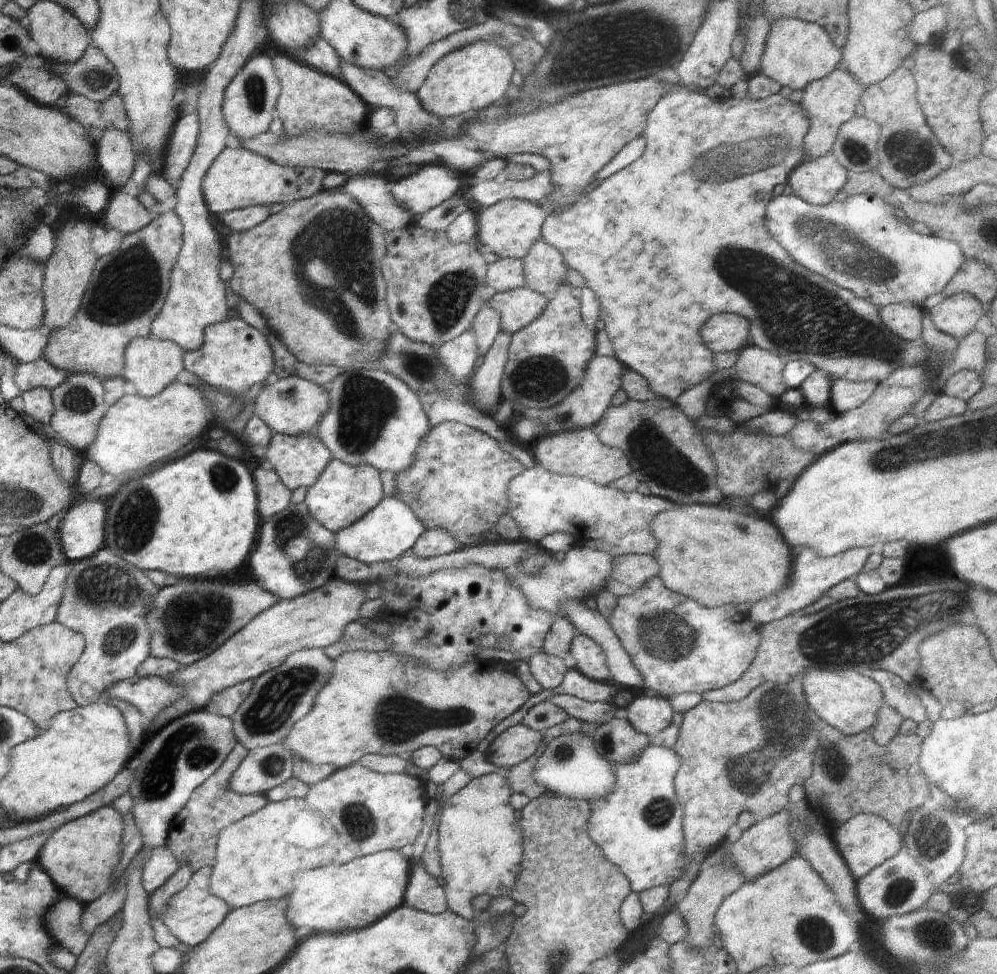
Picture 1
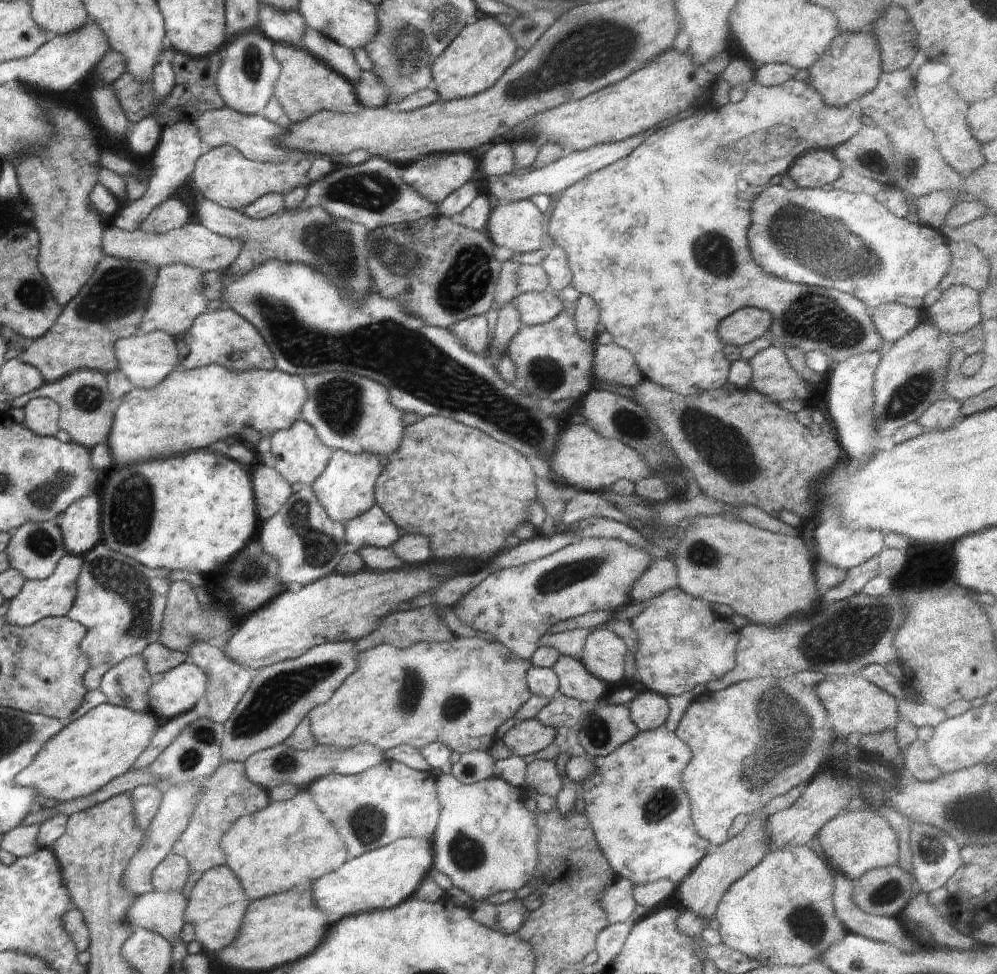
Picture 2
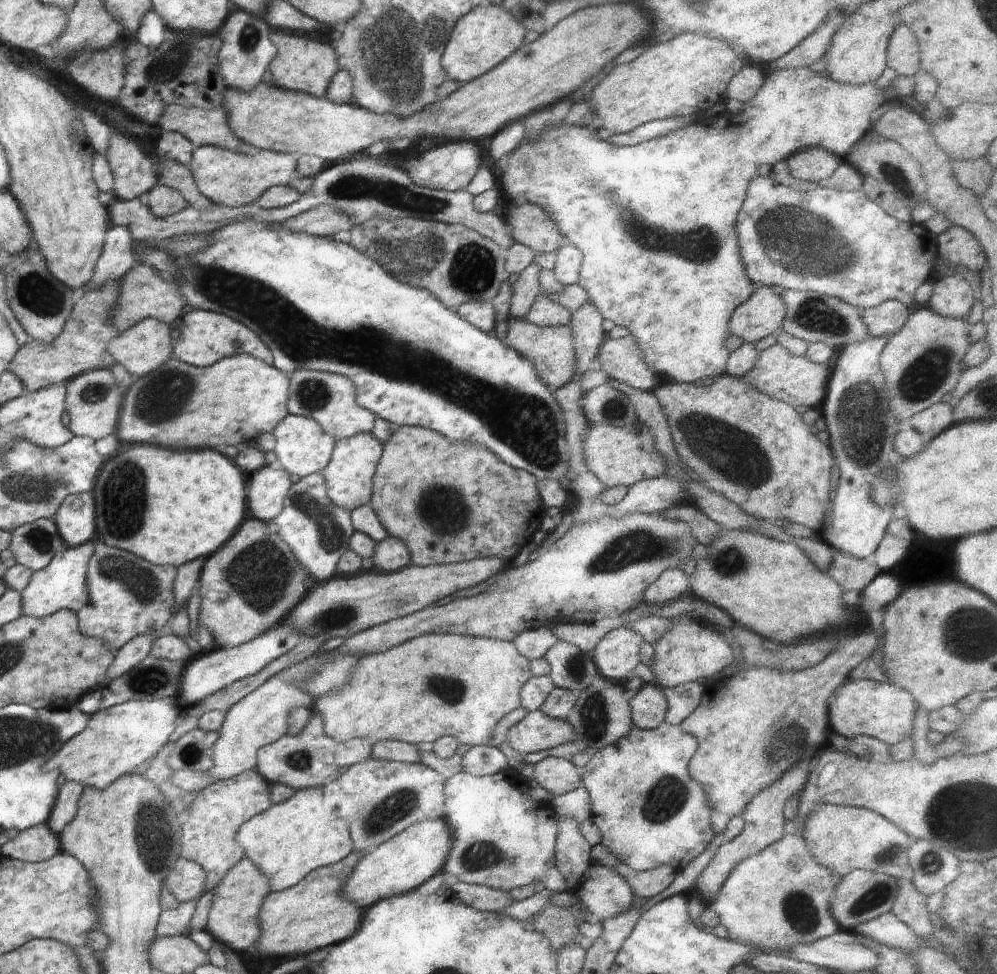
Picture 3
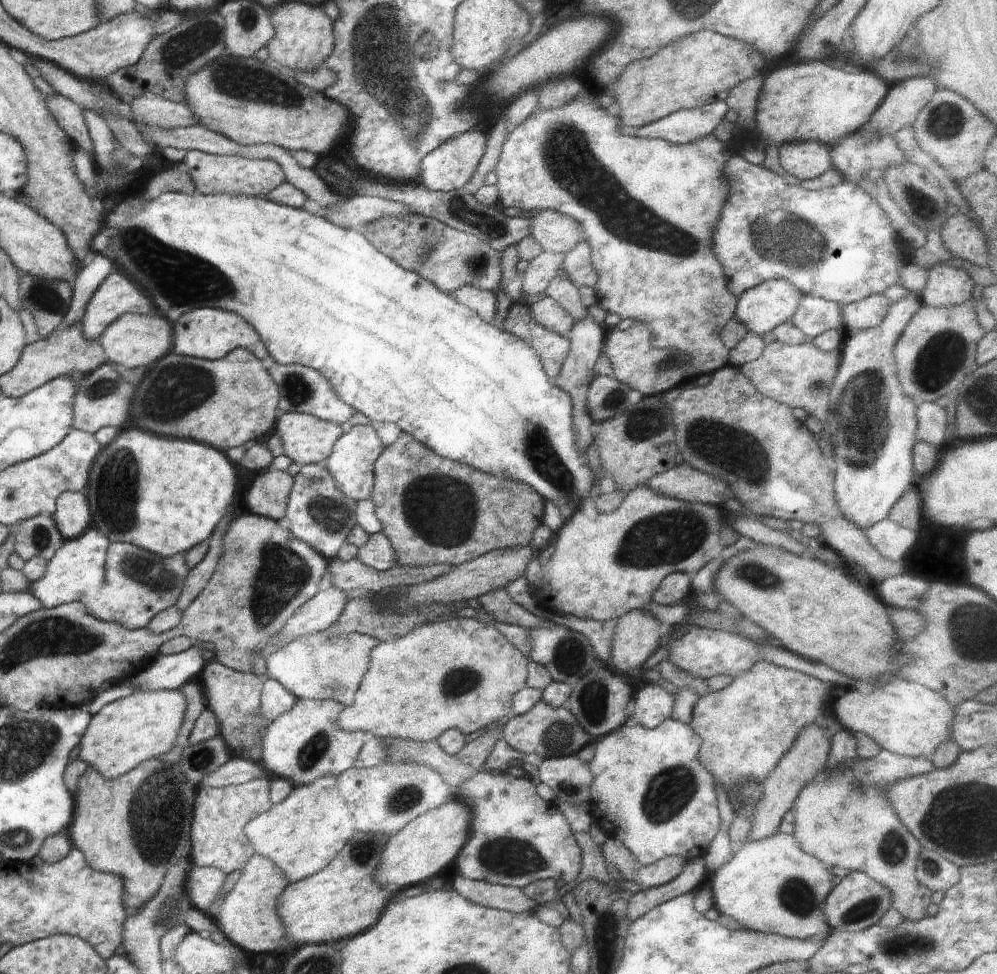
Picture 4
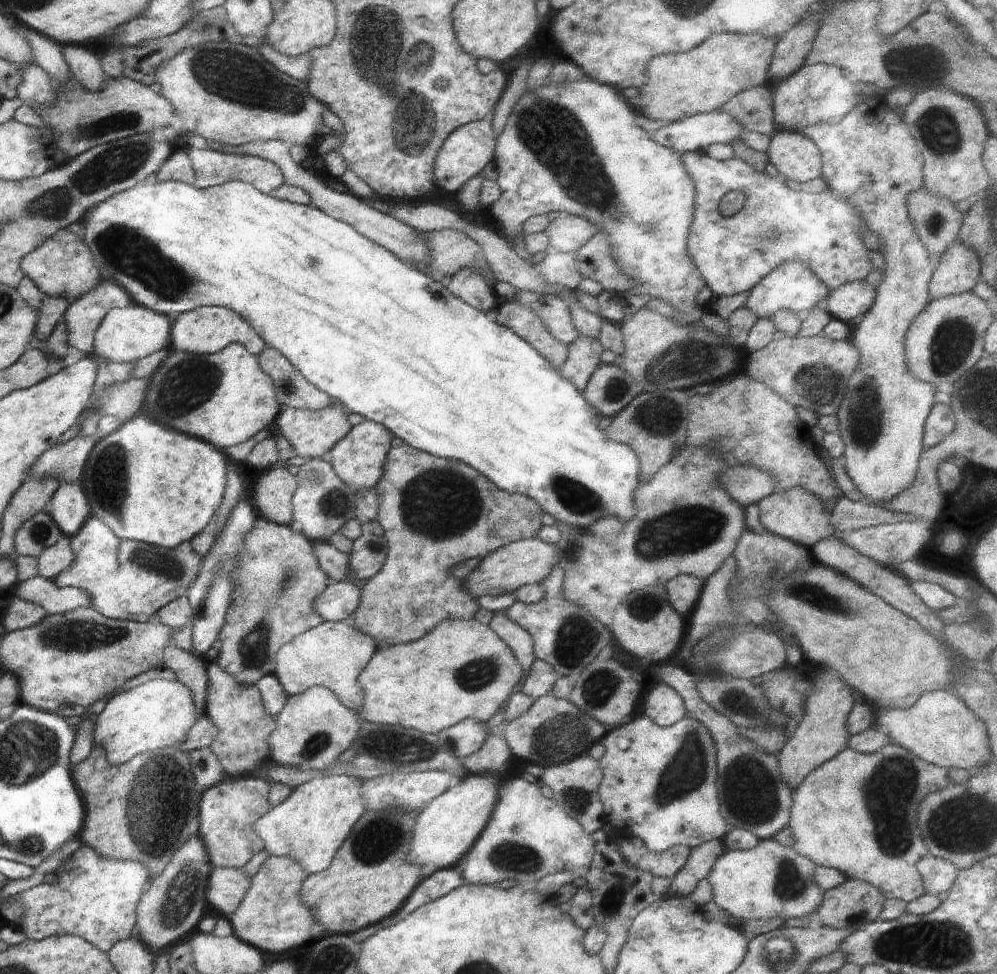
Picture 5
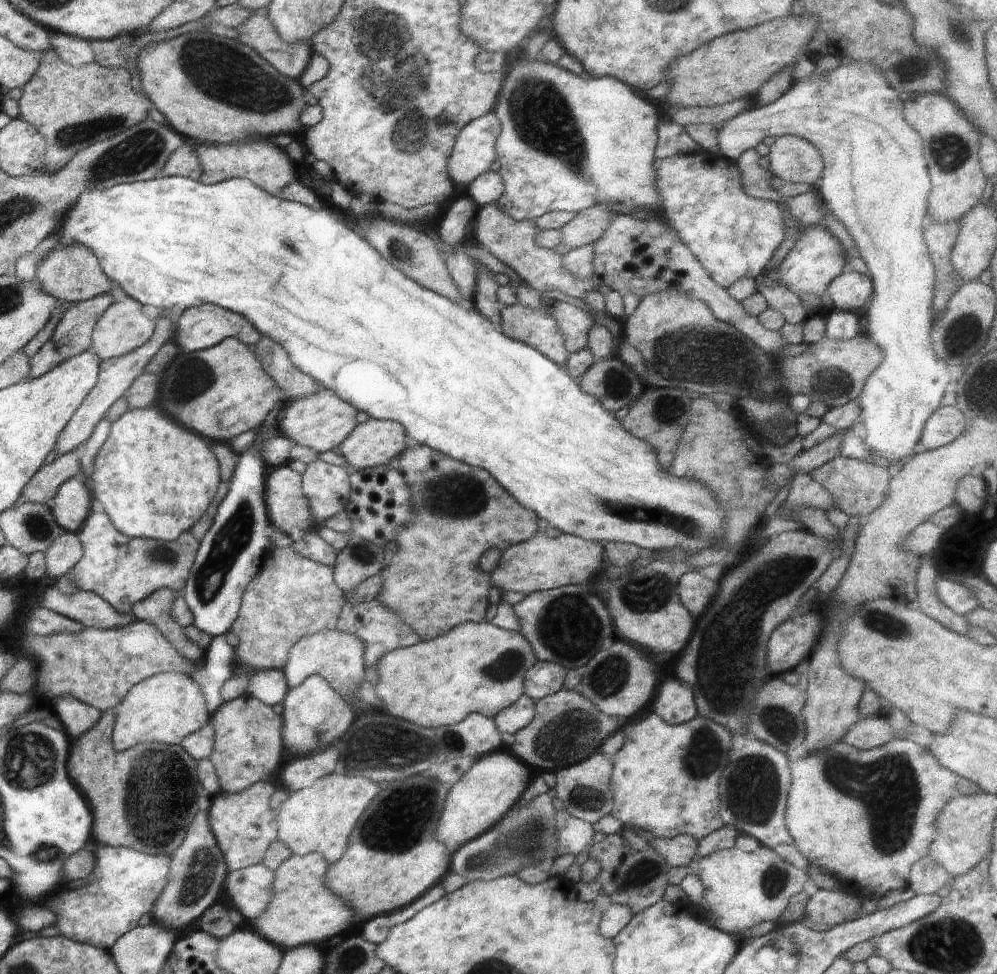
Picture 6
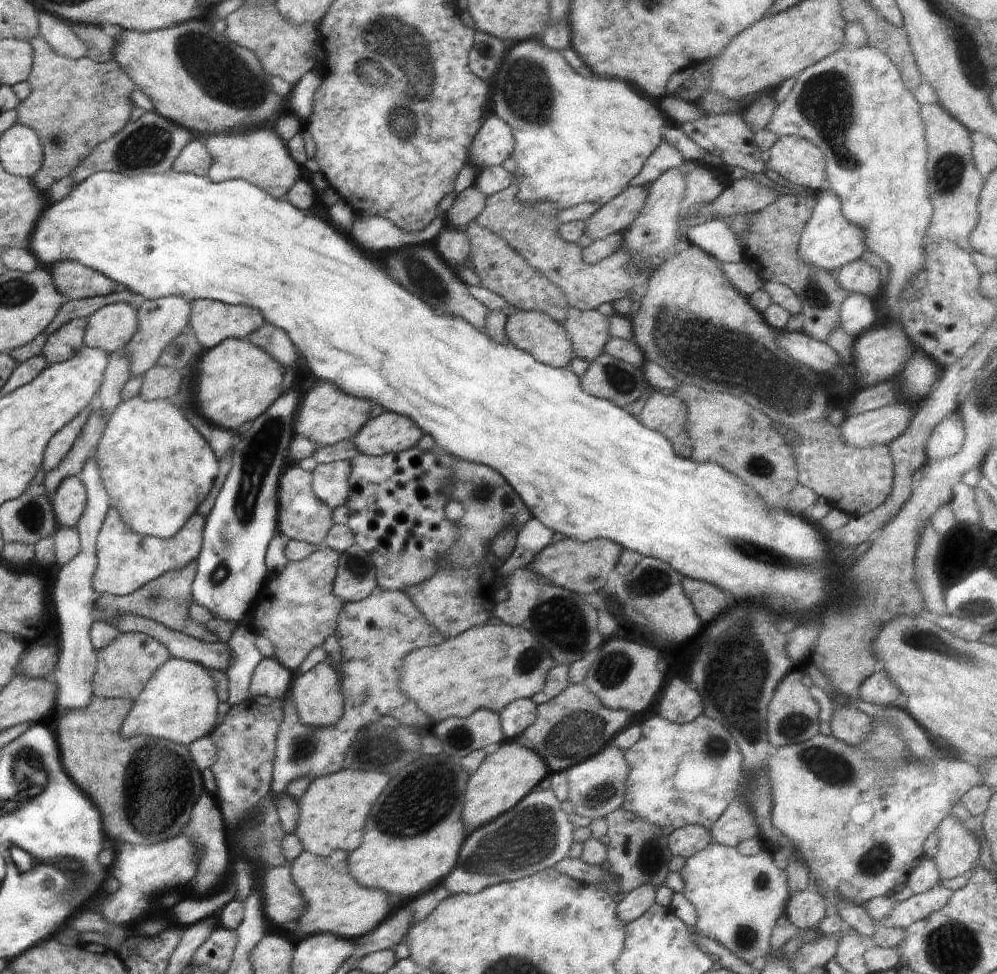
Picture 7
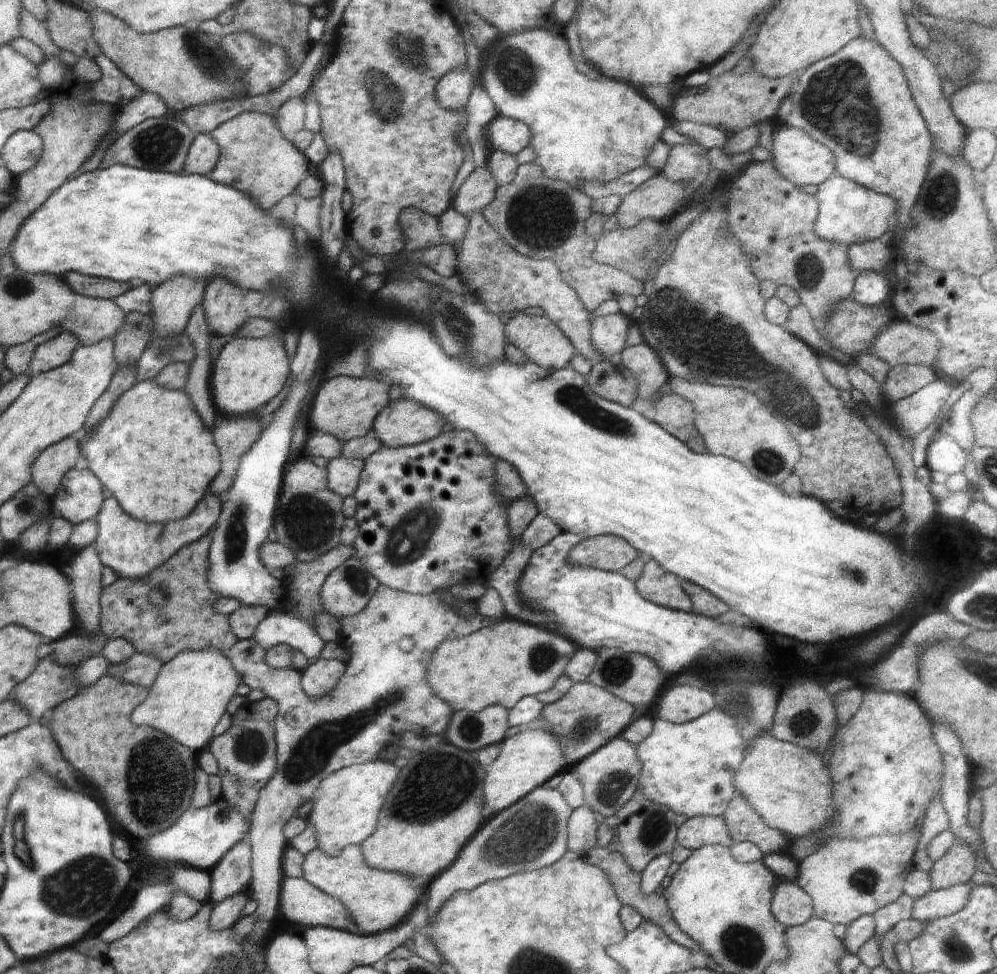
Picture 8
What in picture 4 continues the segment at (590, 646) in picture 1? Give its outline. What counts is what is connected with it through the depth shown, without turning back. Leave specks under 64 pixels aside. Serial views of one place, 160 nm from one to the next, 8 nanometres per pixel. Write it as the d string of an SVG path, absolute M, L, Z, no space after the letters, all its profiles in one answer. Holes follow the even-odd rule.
M646 607L622 615L613 630L611 657L606 665L616 673L631 675L661 646L665 627Z

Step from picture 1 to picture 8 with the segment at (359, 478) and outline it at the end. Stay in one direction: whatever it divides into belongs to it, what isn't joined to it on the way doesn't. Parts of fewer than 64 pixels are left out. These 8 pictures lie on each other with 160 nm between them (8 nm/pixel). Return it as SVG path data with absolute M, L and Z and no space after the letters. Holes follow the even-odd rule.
M400 397L391 401L379 412L373 422L373 432L381 440L383 445L396 448L408 445L417 445L433 438L441 432L447 420L435 410L425 407L408 397Z

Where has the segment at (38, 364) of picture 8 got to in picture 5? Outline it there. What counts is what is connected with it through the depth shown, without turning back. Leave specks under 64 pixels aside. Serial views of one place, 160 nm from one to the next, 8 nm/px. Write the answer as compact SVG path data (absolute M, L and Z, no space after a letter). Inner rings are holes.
M100 282L94 291L75 299L66 309L63 320L68 329L67 343L88 355L107 312L114 307L127 307L130 302L127 291L116 282Z

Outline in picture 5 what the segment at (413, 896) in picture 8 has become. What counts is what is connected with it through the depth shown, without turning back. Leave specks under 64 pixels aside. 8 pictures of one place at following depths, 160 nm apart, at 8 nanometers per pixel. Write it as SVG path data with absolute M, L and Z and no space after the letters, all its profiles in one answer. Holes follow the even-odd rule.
M270 856L252 878L252 886L249 886L237 909L227 915L234 934L262 952L292 950L312 938L326 935L301 899L301 884L309 876L308 869L298 859Z

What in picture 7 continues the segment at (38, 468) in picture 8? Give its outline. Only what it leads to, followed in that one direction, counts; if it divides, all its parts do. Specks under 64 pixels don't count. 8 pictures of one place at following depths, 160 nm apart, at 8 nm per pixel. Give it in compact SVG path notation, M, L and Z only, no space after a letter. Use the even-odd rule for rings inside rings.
M89 405L88 409L85 409L78 418L72 419L66 427L62 428L62 430L50 440L49 447L44 455L44 472L46 472L46 474L54 470L60 462L62 462L66 454L68 454L68 451L74 444L75 438L84 426L92 406L93 405Z

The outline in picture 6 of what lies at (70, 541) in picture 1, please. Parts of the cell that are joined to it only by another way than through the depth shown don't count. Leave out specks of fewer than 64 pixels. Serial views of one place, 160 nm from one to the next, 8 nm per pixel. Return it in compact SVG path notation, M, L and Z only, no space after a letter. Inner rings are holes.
M71 478L60 486L51 505L64 530L78 534L90 510L90 492L86 492L80 480Z

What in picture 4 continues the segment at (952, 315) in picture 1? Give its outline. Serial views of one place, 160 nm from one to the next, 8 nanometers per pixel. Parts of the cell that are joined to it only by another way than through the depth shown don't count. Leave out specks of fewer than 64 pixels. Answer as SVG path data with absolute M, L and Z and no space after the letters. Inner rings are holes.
M950 263L934 265L927 270L928 278L920 292L922 304L936 308L950 308L960 303L970 303L975 286L966 269Z

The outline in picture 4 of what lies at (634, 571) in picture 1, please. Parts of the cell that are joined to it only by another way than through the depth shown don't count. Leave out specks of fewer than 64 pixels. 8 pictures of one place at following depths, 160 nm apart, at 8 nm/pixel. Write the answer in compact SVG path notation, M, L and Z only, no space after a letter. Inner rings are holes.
M683 572L667 574L653 592L652 602L659 605L676 605L686 602L693 595L692 576Z

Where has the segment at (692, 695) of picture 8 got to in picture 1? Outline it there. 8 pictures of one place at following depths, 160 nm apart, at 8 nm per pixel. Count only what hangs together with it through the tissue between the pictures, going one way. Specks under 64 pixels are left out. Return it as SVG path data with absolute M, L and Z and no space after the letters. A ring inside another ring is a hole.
M638 696L627 706L627 719L642 734L656 736L673 719L674 711L667 697Z

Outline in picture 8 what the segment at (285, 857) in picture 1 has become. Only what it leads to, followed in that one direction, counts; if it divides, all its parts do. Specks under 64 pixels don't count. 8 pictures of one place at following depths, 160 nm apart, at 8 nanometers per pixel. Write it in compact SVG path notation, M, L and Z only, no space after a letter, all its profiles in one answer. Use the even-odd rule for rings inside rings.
M381 757L362 764L350 765L327 776L321 782L321 795L315 800L308 822L315 826L317 848L337 857L348 845L361 845L375 830L378 811L386 794L396 782L400 769Z

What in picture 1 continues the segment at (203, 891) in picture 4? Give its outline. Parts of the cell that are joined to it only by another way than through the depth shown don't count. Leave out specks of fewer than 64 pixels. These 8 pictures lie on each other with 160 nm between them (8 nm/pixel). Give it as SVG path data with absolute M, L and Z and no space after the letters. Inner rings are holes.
M166 844L156 847L152 852L155 855L149 858L144 870L145 888L148 895L158 887L162 887L181 867L179 859L172 854Z

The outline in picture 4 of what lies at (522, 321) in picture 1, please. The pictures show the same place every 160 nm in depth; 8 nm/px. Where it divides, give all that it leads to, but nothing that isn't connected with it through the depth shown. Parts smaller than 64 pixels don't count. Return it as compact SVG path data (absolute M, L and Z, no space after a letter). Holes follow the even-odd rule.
M545 297L530 305L532 318L541 324L544 328L559 334L560 336L567 336L569 330L576 322L566 312L558 300L552 297Z

